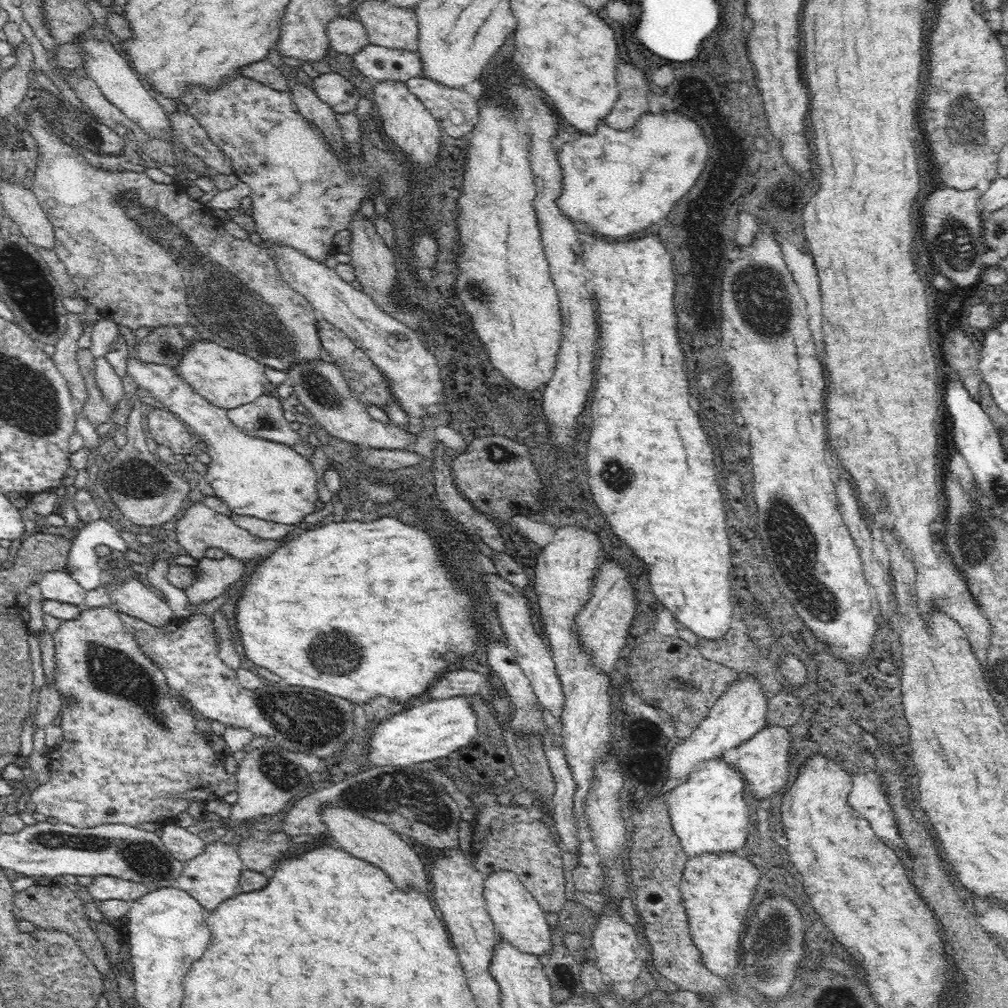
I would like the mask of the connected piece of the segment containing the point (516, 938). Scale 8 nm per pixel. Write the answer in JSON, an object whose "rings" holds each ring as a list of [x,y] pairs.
{"rings":[[[496,870],[492,874],[485,875],[483,895],[486,901],[486,911],[493,920],[495,931],[500,934],[503,940],[522,952],[537,954],[538,956],[542,956],[550,950],[552,928],[546,921],[546,910],[540,907],[539,902],[515,872]]]}

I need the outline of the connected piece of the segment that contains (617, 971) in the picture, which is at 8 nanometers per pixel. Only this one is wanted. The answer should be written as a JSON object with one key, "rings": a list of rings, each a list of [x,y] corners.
{"rings":[[[604,912],[598,916],[598,926],[594,930],[594,938],[592,938],[592,950],[596,950],[596,965],[600,971],[606,976],[610,984],[634,982],[642,972],[642,964],[645,958],[640,960],[640,943],[636,938],[636,931],[629,922],[620,920],[620,916],[612,914],[612,912]]]}

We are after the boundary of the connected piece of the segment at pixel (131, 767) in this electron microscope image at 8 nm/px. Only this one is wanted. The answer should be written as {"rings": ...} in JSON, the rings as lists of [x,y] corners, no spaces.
{"rings":[[[111,606],[98,608],[83,607],[81,614],[76,618],[65,621],[58,632],[54,632],[54,644],[56,644],[56,689],[64,694],[66,698],[74,698],[78,704],[76,708],[68,708],[68,704],[62,710],[62,730],[64,730],[64,740],[70,744],[60,744],[52,756],[50,756],[50,780],[48,784],[52,784],[52,792],[46,788],[46,792],[40,794],[32,793],[30,801],[34,802],[37,812],[44,816],[52,816],[57,818],[60,823],[77,826],[78,828],[89,829],[90,827],[100,825],[128,825],[138,827],[144,822],[156,822],[162,819],[162,816],[176,816],[180,812],[186,812],[192,800],[200,800],[207,802],[210,800],[221,800],[229,792],[237,790],[237,775],[228,774],[224,770],[225,757],[220,758],[220,754],[216,754],[204,736],[200,736],[196,732],[196,724],[190,712],[186,712],[180,702],[176,702],[174,698],[168,696],[168,686],[165,674],[158,669],[149,658],[141,652],[137,639],[126,630],[126,626],[120,619],[120,611]]]}

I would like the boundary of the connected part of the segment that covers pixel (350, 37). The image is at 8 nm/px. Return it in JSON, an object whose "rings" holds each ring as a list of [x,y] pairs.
{"rings":[[[334,17],[328,24],[329,47],[340,54],[354,54],[370,45],[366,29],[360,21]]]}

